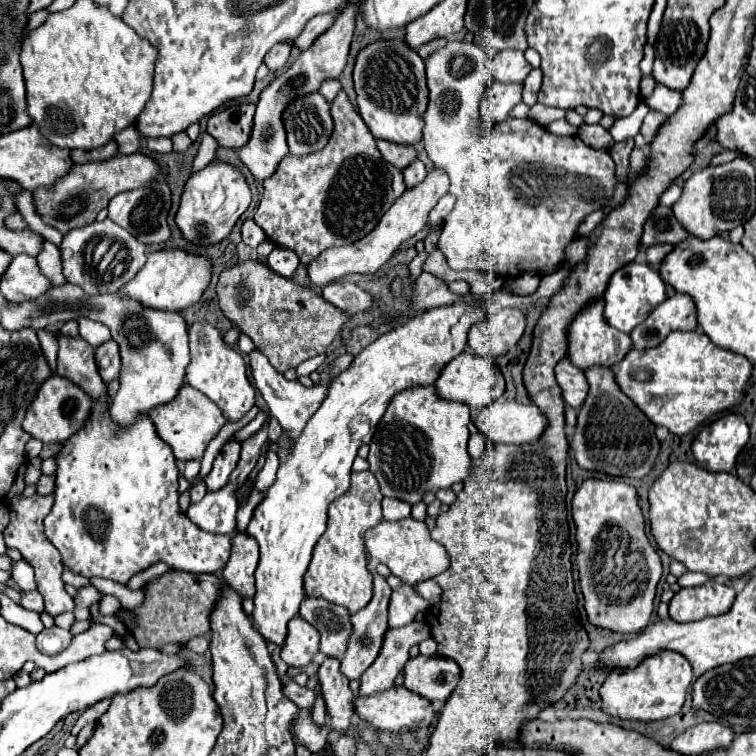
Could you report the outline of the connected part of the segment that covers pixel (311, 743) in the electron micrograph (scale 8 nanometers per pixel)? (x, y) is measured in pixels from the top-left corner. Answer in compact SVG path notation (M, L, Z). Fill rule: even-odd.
M300 711L298 719L292 725L292 733L296 743L304 743L312 753L324 753L324 749L328 747L328 733L330 733L330 723L326 723L324 729L316 727L310 713L308 711Z

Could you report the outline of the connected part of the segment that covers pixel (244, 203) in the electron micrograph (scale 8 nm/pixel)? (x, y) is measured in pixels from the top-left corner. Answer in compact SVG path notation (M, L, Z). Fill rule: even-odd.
M212 161L208 167L204 167L198 173L192 173L188 179L182 199L180 199L180 209L176 213L176 225L182 231L182 237L194 245L194 247L210 247L226 239L240 215L248 209L252 197L250 189L246 185L244 175L222 161Z

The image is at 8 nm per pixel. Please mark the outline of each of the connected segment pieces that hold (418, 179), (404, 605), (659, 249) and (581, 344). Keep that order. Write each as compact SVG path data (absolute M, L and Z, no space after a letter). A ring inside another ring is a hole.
M414 161L410 167L406 167L404 171L404 181L406 181L406 187L416 187L418 183L422 183L422 179L426 179L426 167L422 161Z
M402 585L398 591L392 593L390 599L390 627L404 627L412 623L422 607L428 607L428 603L414 591L414 587Z
M652 245L652 247L648 247L648 249L646 249L648 265L650 265L650 267L654 267L654 269L658 269L658 267L660 267L660 263L662 263L662 259L664 259L670 251L672 251L672 247L670 247L670 245Z
M598 297L590 303L586 303L586 307L582 307L582 311L570 321L568 327L568 355L572 359L572 363L580 369L588 369L592 365L606 365L606 367L616 367L624 355L632 349L632 339L630 335L622 335L620 331L614 331L614 327L610 327L602 315L604 311L604 299Z

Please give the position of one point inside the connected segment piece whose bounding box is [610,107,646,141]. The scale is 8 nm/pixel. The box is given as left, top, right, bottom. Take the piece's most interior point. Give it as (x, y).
(622, 128)

